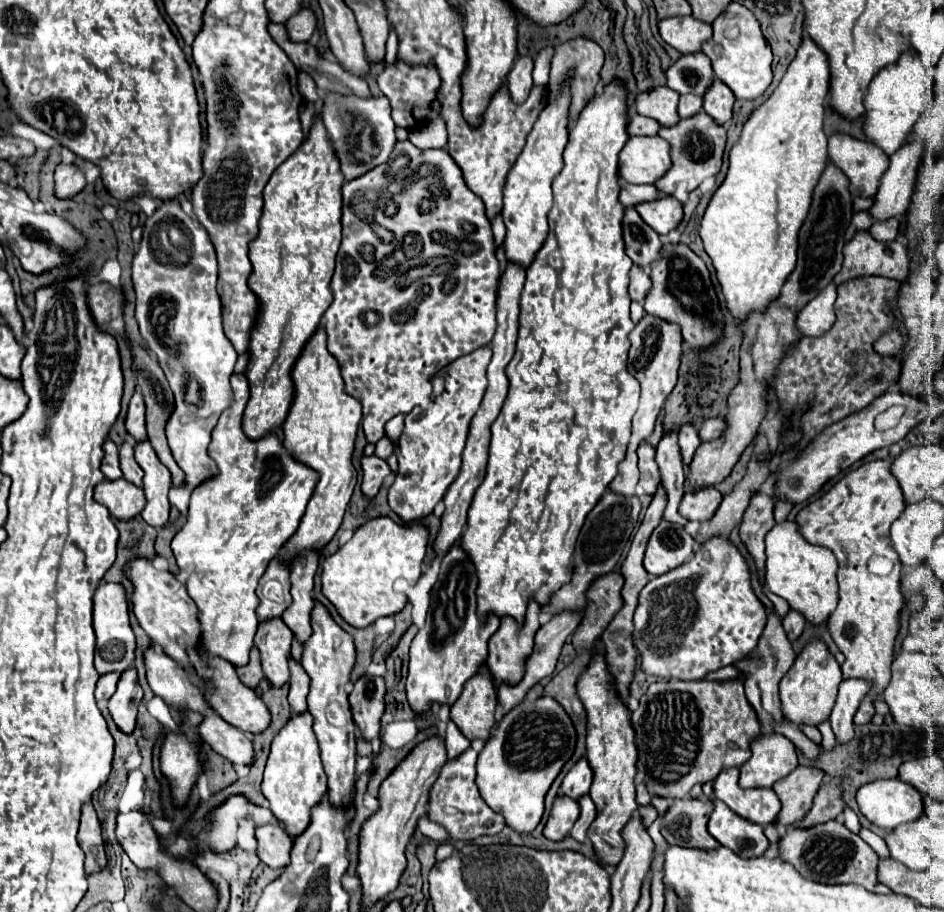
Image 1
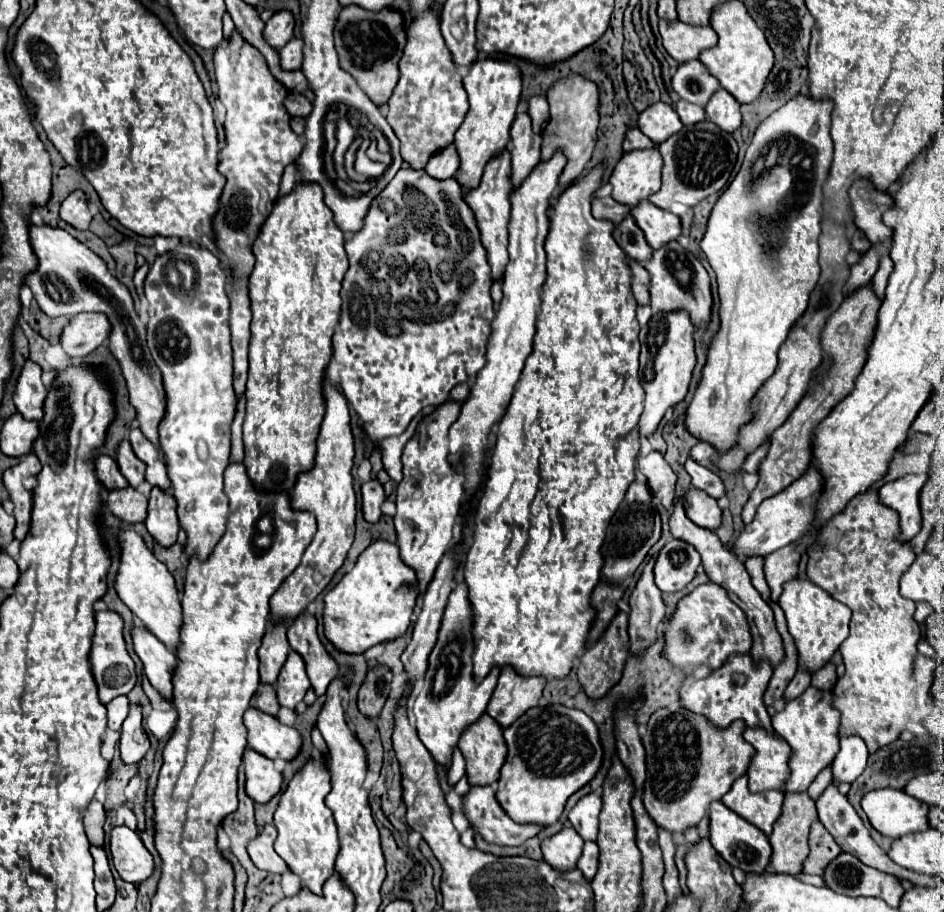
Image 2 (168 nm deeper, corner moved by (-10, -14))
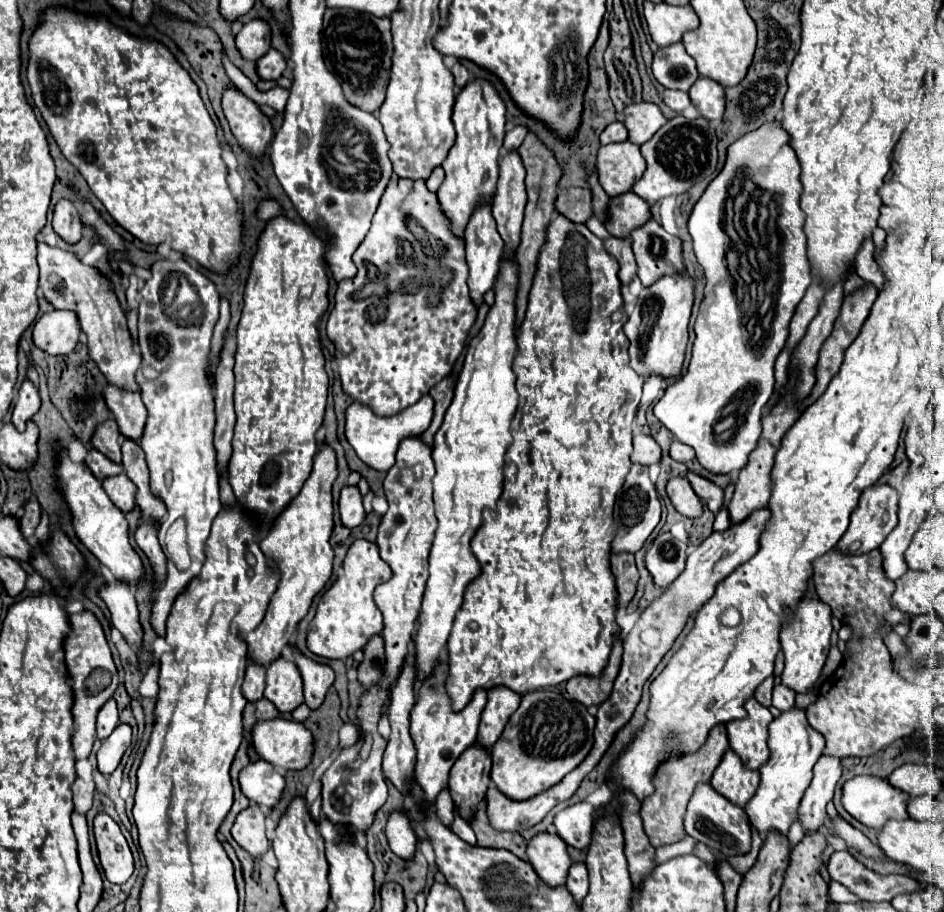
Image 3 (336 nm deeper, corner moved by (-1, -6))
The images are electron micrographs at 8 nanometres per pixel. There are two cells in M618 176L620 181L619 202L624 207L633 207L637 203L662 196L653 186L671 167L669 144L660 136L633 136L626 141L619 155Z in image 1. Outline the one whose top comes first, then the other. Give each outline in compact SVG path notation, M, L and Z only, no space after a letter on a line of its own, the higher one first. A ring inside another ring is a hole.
M633 136L619 155L618 176L633 185L653 185L671 167L669 144L660 136Z
M620 181L619 202L624 207L633 207L637 203L647 202L662 195L653 185L633 185Z

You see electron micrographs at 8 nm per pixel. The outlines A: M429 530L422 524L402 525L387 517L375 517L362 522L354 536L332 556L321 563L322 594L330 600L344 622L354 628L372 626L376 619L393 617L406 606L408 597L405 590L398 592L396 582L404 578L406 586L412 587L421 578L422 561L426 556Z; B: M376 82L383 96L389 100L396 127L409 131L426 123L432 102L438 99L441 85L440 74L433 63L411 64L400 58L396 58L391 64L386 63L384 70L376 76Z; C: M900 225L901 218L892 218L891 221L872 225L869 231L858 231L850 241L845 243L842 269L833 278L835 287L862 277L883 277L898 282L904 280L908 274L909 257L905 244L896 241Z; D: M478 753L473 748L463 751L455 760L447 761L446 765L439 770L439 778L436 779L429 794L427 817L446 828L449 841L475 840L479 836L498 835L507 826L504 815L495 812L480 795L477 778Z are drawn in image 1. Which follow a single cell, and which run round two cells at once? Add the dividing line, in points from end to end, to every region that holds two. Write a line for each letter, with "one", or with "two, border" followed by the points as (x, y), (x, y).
A: one
B: one
C: two, border (869, 230), (869, 233), (875, 239), (884, 244), (889, 241), (895, 241)
D: one

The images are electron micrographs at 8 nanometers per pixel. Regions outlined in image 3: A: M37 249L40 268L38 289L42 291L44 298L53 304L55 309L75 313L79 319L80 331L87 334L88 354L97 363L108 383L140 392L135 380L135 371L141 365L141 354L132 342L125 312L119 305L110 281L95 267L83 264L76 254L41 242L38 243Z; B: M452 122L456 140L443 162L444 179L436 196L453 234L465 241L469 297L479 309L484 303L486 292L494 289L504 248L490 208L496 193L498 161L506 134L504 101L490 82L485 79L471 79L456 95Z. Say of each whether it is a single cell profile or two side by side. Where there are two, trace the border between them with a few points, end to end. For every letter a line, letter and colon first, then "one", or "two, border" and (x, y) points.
A: one
B: two, border (489, 205), (480, 204), (471, 213), (465, 224), (464, 238)

